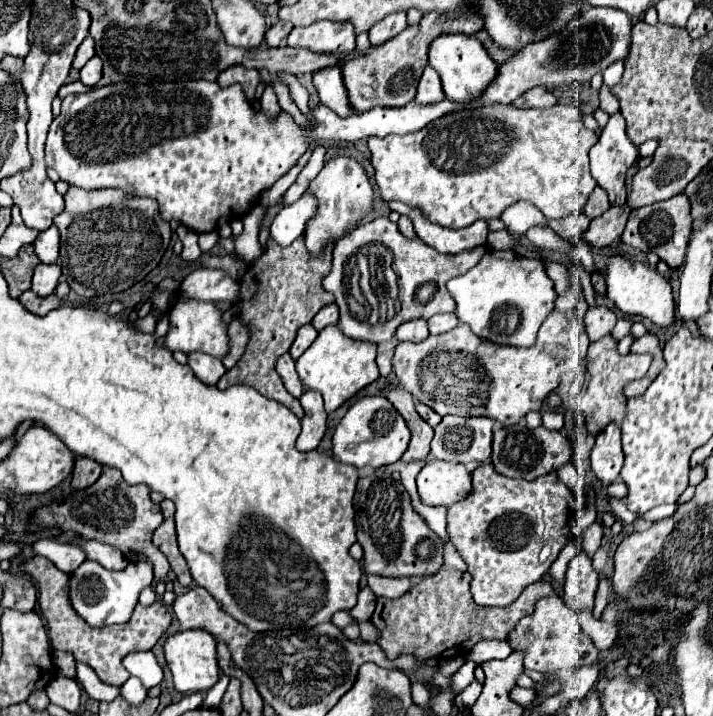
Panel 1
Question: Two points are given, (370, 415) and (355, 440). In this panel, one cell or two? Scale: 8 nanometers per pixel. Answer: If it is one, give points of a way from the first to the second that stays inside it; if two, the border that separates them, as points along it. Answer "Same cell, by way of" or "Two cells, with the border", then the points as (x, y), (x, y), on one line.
Same cell, by way of (352, 432)

